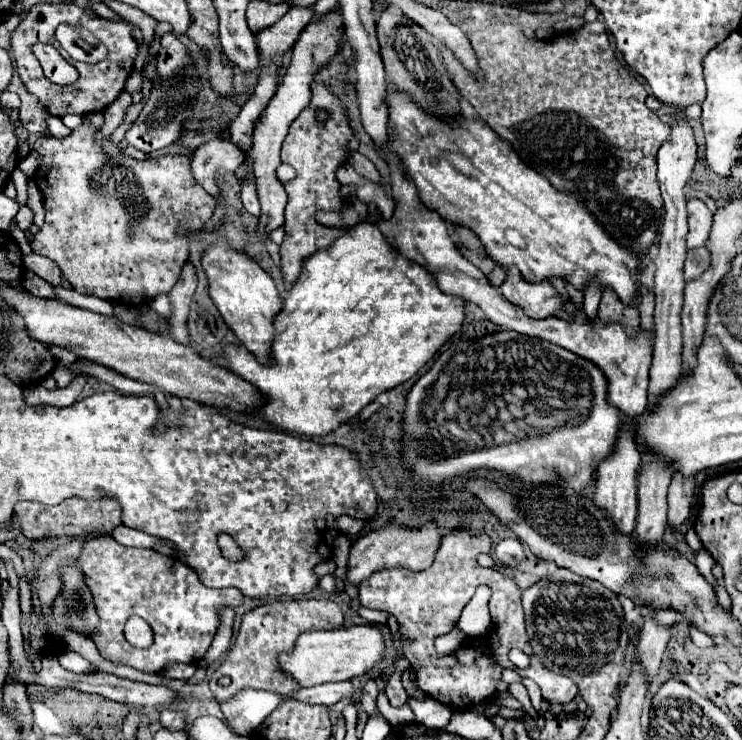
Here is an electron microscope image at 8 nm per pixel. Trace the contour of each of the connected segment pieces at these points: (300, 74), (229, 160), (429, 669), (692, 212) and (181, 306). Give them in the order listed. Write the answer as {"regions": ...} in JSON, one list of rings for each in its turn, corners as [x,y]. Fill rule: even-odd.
{"regions":[[[[336,6],[334,10],[324,14],[320,20],[310,22],[302,30],[300,38],[296,40],[296,44],[292,48],[292,60],[290,60],[290,66],[286,68],[286,74],[282,76],[282,80],[278,84],[278,90],[276,90],[274,98],[270,100],[270,104],[266,106],[260,120],[256,122],[254,146],[252,146],[250,156],[254,158],[258,198],[262,204],[262,218],[260,218],[260,226],[258,226],[258,234],[262,238],[266,238],[272,230],[276,230],[284,224],[284,208],[286,208],[288,196],[284,192],[282,182],[276,178],[276,168],[282,164],[280,148],[288,134],[288,126],[310,104],[310,84],[314,80],[314,74],[330,64],[330,60],[334,58],[334,54],[340,46],[340,40],[342,40],[342,14],[338,14],[338,6]]],[[[212,138],[192,154],[192,172],[198,184],[215,197],[220,192],[220,186],[215,179],[218,168],[229,165],[234,172],[245,160],[244,152],[232,142]]],[[[452,530],[448,532],[444,538],[442,538],[442,544],[440,544],[440,550],[436,554],[436,560],[432,562],[430,568],[422,570],[422,572],[414,572],[414,570],[406,570],[406,568],[396,568],[396,570],[378,570],[374,572],[370,578],[366,578],[358,586],[358,598],[363,607],[386,610],[390,612],[398,624],[400,624],[400,636],[402,636],[402,654],[408,658],[412,670],[416,672],[416,684],[418,688],[438,700],[440,704],[448,706],[450,710],[454,712],[466,712],[470,710],[472,706],[476,704],[484,704],[488,700],[492,700],[492,696],[496,694],[496,684],[500,682],[502,678],[502,670],[510,668],[518,674],[530,674],[530,680],[534,680],[538,686],[540,686],[540,692],[542,692],[542,698],[550,704],[566,704],[570,700],[574,700],[576,692],[578,692],[578,686],[574,680],[566,678],[566,676],[560,676],[560,674],[554,674],[552,670],[546,670],[546,666],[540,662],[540,658],[534,654],[530,642],[528,642],[528,636],[526,636],[526,626],[524,626],[524,610],[522,610],[522,592],[520,588],[516,586],[516,582],[504,574],[500,574],[498,570],[494,568],[482,568],[478,562],[476,562],[476,556],[480,552],[490,552],[492,548],[492,540],[488,534],[472,534],[468,530]],[[480,584],[486,584],[490,586],[492,590],[492,598],[490,598],[490,616],[492,616],[492,624],[496,626],[494,634],[498,636],[498,648],[492,648],[490,642],[488,642],[488,636],[484,636],[486,640],[486,652],[484,652],[484,644],[482,644],[482,638],[480,640],[472,640],[472,642],[464,642],[460,648],[456,648],[454,652],[446,654],[446,656],[440,656],[434,648],[434,640],[438,636],[444,636],[448,632],[452,632],[460,620],[460,614],[462,614],[462,608],[470,602],[470,598],[474,596],[474,590],[480,586]],[[510,648],[520,648],[522,652],[526,652],[530,656],[530,666],[526,670],[520,670],[520,668],[514,668],[514,664],[508,660],[508,650]]],[[[700,198],[688,200],[688,248],[700,248],[706,244],[710,228],[712,228],[712,214],[708,206]]],[[[186,262],[182,268],[182,276],[172,288],[170,304],[172,304],[172,328],[170,338],[174,338],[180,344],[188,344],[188,330],[186,330],[186,316],[188,316],[188,304],[196,292],[198,278],[192,262]]]]}

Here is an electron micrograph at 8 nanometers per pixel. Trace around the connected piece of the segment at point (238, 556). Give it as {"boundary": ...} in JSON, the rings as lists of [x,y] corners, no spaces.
{"boundary":[[[220,534],[220,536],[218,536],[218,546],[220,546],[222,556],[228,558],[228,560],[232,560],[232,562],[240,562],[240,560],[246,558],[244,550],[242,550],[228,534]]]}

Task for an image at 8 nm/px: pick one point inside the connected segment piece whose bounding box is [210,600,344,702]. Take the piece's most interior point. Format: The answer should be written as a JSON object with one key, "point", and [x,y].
{"point":[267,630]}

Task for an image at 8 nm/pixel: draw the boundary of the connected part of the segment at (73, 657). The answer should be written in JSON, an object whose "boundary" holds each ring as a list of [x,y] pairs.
{"boundary":[[[72,650],[60,654],[60,656],[58,656],[58,662],[60,662],[62,668],[66,668],[66,670],[70,670],[70,672],[78,672],[78,674],[86,672],[88,668],[92,668],[92,664],[90,664],[88,660],[84,660],[80,654],[76,654],[76,652],[72,652]]]}

